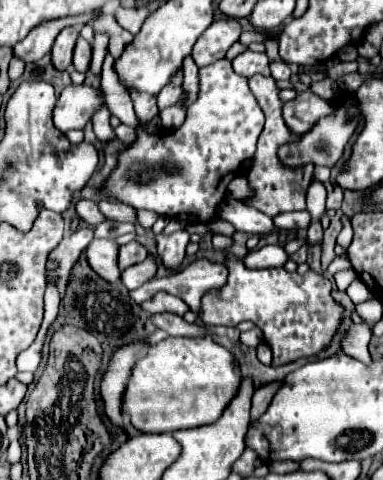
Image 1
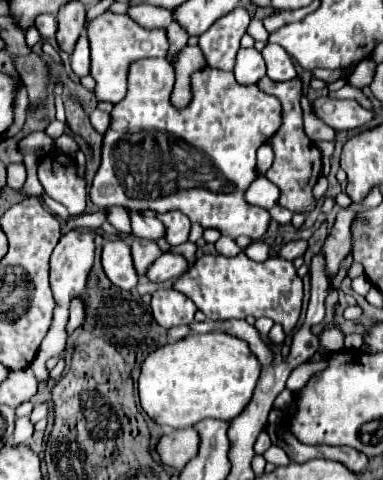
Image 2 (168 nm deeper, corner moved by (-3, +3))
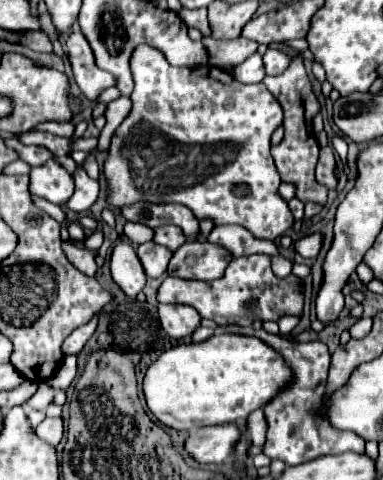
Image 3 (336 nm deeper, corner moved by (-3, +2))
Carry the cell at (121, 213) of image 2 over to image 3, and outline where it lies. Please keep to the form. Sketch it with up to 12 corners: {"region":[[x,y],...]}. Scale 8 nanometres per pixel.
{"region":[[126,221],[124,235],[132,245],[152,239],[152,229],[144,223]]}

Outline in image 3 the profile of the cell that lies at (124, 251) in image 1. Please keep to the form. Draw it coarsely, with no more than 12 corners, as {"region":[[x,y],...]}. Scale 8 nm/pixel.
{"region":[[158,243],[136,247],[144,273],[160,277],[172,251]]}

